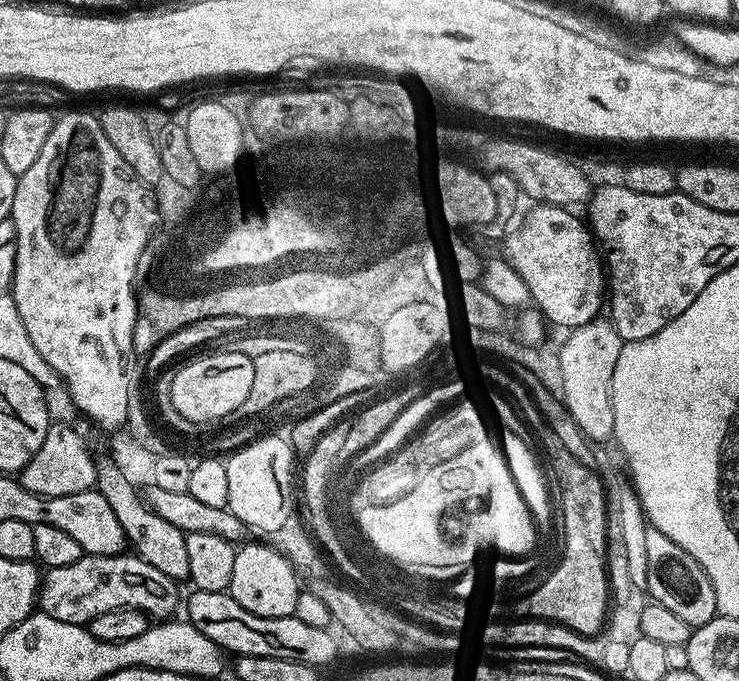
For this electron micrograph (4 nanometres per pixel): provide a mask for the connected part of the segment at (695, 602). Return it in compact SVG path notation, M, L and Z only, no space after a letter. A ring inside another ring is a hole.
M648 531L646 562L648 563L646 592L655 603L661 604L691 626L710 622L718 615L714 586L706 570L702 570L702 566L698 566L698 562L690 558L690 554L682 550L682 546L678 546L678 542L670 542L670 538L666 538L666 534L661 532Z

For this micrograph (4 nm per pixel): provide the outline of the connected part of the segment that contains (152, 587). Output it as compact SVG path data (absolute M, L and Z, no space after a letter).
M135 554L117 556L85 555L70 566L58 566L43 573L38 597L39 611L58 618L58 622L87 626L98 614L110 614L110 610L133 608L145 612L150 618L168 618L173 615L180 600L177 581L166 578L154 570L150 562L142 562Z

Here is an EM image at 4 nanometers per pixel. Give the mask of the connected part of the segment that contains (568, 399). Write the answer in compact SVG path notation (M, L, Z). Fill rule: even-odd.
M608 318L586 322L586 326L573 328L565 336L568 337L560 348L559 391L579 428L593 443L602 444L615 435L612 379L614 366L618 366L618 354L624 348L625 341L621 340L618 330Z

